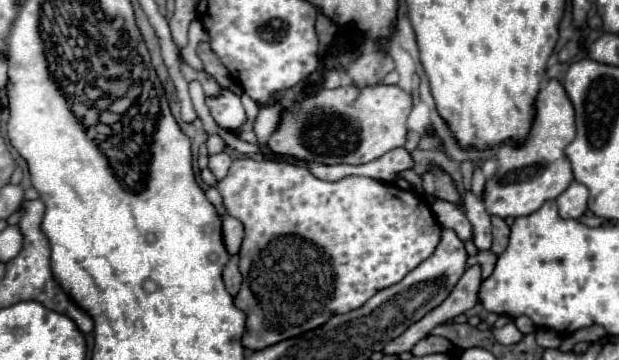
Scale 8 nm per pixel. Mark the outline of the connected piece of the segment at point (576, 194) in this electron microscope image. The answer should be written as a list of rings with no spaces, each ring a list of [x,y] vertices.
[[[572,182],[566,192],[556,198],[560,218],[582,218],[588,204],[588,188],[580,182]]]

